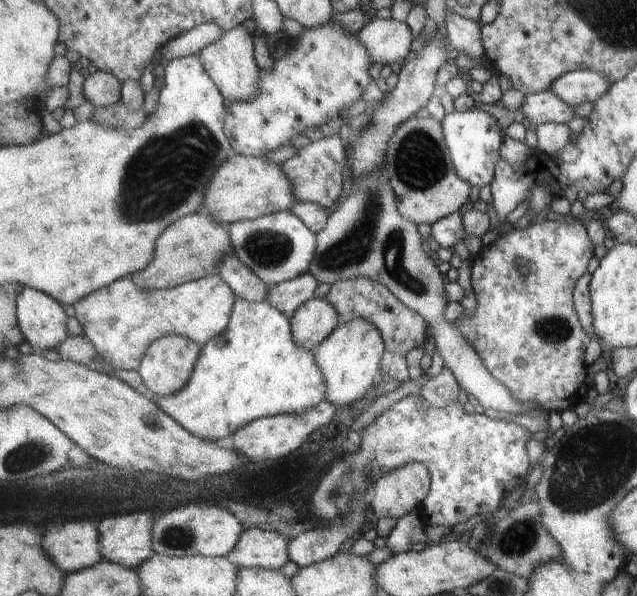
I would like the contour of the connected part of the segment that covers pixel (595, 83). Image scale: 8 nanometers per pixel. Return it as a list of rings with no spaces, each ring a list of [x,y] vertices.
[[[583,69],[583,71],[574,71],[557,79],[549,87],[549,91],[555,93],[557,99],[563,99],[567,105],[577,107],[583,103],[593,103],[607,91],[610,85],[611,81],[605,75]]]

